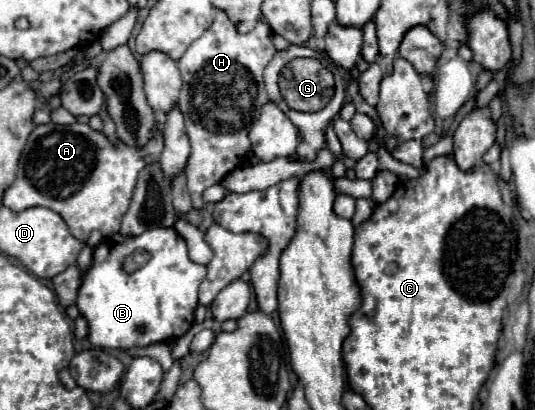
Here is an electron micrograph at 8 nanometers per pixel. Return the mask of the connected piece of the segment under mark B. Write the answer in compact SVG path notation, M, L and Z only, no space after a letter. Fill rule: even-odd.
M174 227L146 229L138 237L122 237L120 233L106 237L94 247L92 265L82 275L76 303L88 321L90 343L102 349L130 349L182 337L194 323L198 287L204 277L206 267L190 261L186 241ZM138 249L146 251L150 259L134 275L126 275L120 263Z

